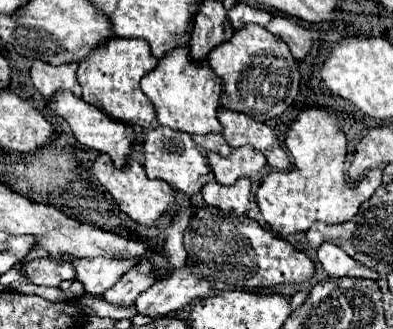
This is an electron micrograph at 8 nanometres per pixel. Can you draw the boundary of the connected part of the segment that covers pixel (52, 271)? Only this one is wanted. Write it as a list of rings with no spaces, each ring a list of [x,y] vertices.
[[[50,258],[32,260],[22,266],[22,272],[32,284],[42,284],[42,286],[60,286],[62,280],[74,278],[74,266],[70,262],[54,264],[50,262]]]

